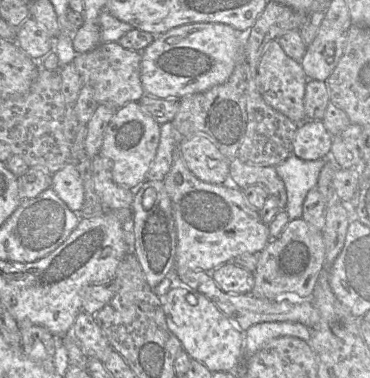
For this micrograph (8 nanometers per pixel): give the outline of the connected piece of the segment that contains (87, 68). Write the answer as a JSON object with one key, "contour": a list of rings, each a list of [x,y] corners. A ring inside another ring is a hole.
{"contour":[[[119,42],[100,43],[88,52],[77,54],[73,64],[83,85],[93,88],[99,105],[118,109],[127,103],[138,102],[145,94],[141,82],[141,52],[125,49]]]}

